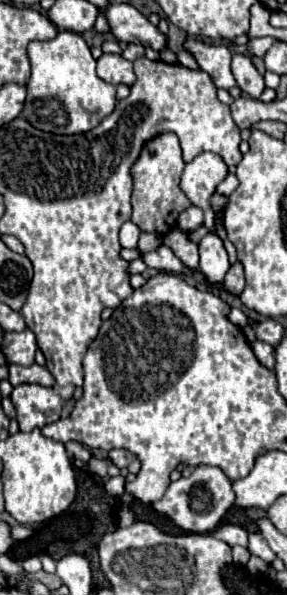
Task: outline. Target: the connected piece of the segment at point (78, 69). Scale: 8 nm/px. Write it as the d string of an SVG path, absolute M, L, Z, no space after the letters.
M60 31L50 41L32 41L28 45L28 57L32 63L32 77L28 81L22 117L36 129L58 135L84 133L114 111L116 87L96 75L96 61L82 35Z

